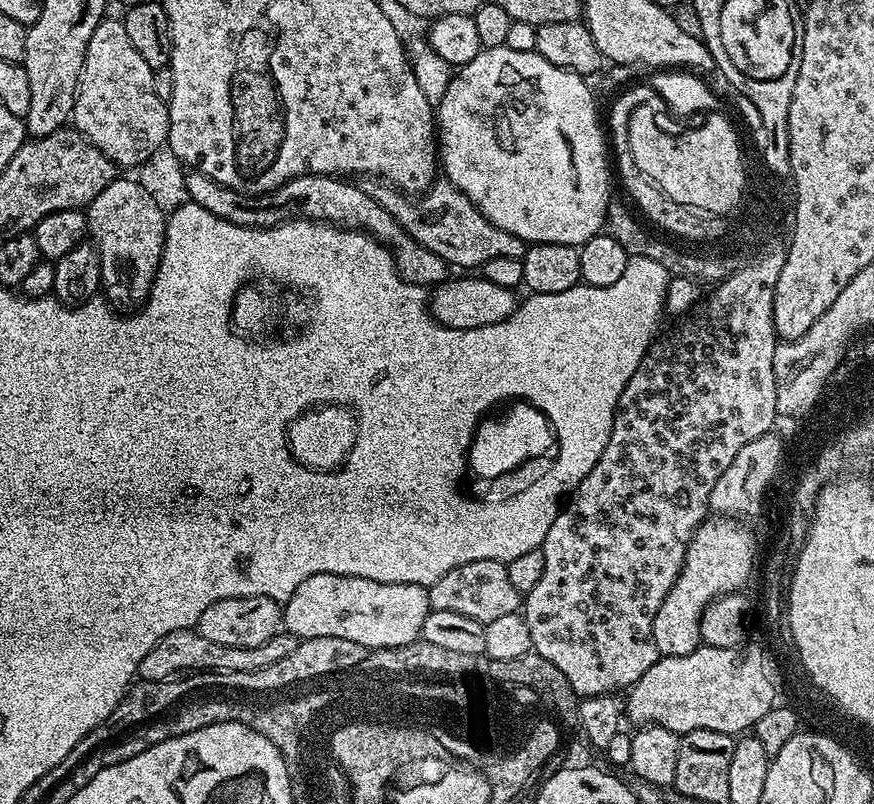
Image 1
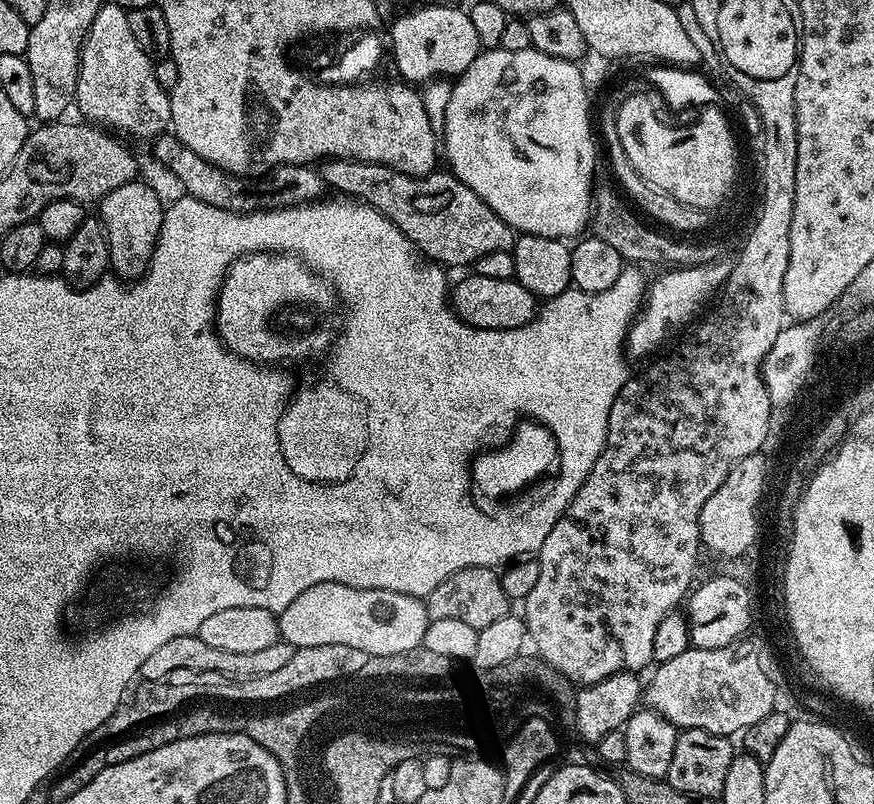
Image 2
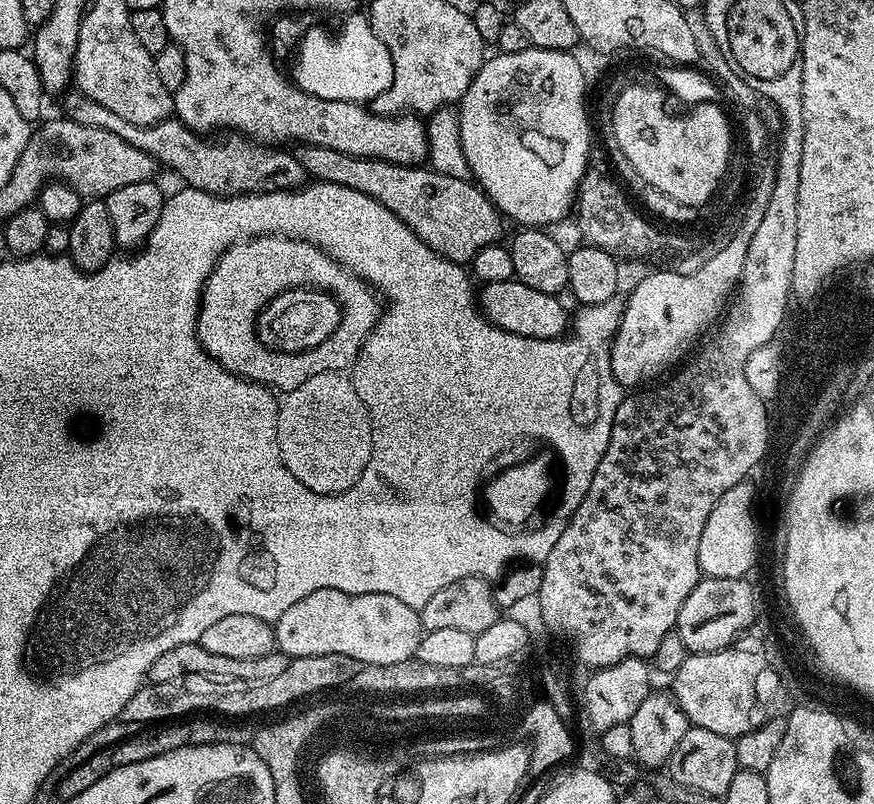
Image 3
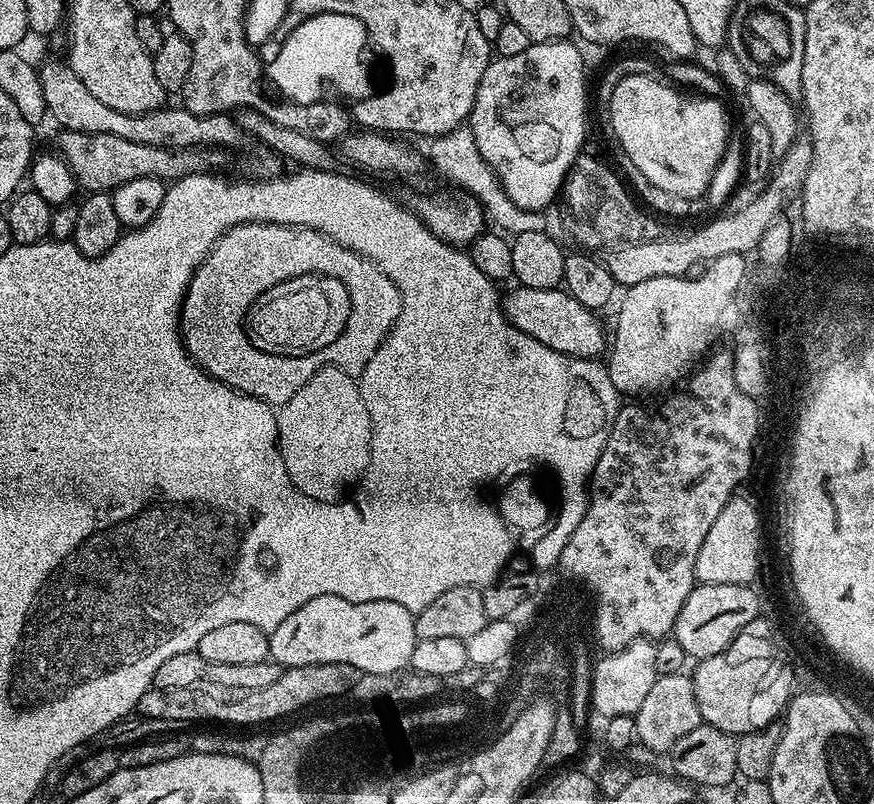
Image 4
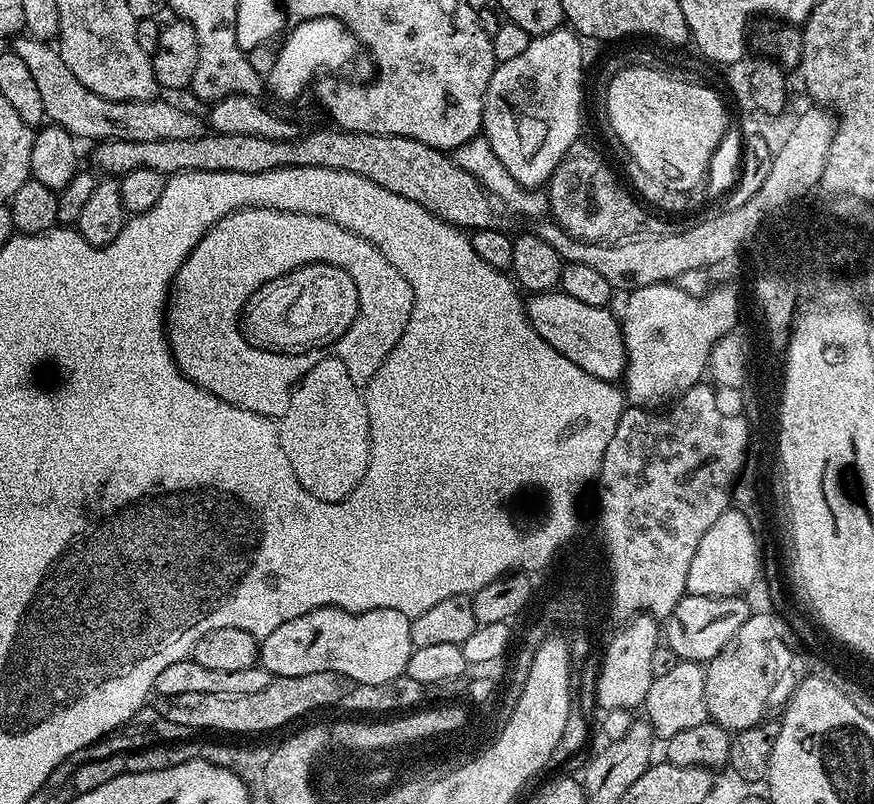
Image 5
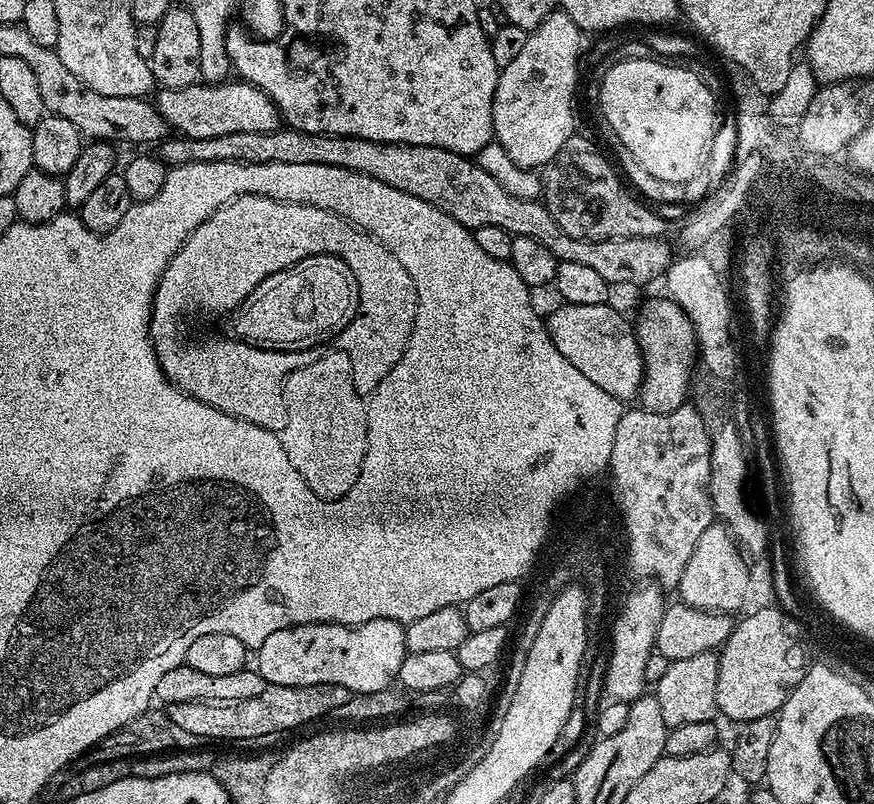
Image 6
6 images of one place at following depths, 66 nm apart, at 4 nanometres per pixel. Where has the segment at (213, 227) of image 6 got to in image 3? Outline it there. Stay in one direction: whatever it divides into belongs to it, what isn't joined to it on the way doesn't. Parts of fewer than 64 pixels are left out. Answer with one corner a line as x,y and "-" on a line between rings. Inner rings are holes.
254,236
250,240
241,240
232,244
220,256
220,261
212,268
204,284
204,293
200,296
200,313
196,319
196,336
210,359
216,360
230,374
241,376
243,380
253,380
265,388
287,394
306,382
308,378
323,372
343,373
356,363
360,349
374,330
382,311
382,300
371,284
355,276
349,268
341,266
330,258
317,244
309,240
296,240
292,236
-
291,288
317,288
320,292
331,292
340,301
340,345
334,350
336,360
319,360
315,351
310,352
275,352
256,337
256,319
258,314
278,294

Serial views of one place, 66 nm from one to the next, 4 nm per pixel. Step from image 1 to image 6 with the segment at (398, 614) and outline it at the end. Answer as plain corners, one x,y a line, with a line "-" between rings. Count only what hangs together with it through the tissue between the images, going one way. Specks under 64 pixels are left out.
378,618
365,624
299,624
293,628
274,630
255,653
254,668
262,674
265,685
316,686
334,684
350,690
353,694
377,692
393,687
399,677
400,667
406,655
404,647
405,625
397,620

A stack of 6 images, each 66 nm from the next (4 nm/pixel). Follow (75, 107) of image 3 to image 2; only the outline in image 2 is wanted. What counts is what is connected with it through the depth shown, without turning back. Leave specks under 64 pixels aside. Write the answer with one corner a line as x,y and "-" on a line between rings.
161,134
151,141
150,147
153,154
176,175
177,182
184,187
183,191
187,195
198,198
198,202
206,202
206,206
218,206
218,210
247,214
257,209
290,208
294,204
313,203
326,192
326,185
319,171
306,164
282,164
259,179
241,178
206,162
174,135

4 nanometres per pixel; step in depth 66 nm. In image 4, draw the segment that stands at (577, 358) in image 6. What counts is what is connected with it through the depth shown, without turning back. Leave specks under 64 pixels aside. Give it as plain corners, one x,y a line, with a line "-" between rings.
513,287
513,292
505,291
502,296
502,307
504,316
510,321
515,328
522,330
522,334
530,334
530,338
534,338
538,342
542,342
542,346
550,346
550,350
558,350
567,356
581,356
583,360
591,360
599,357
600,351
605,351
606,338
604,342
604,328
600,325
600,320
595,311
586,306
582,306
582,302
578,302
578,298
574,298
569,292
564,291
563,287
551,288
550,290
534,290
533,288

